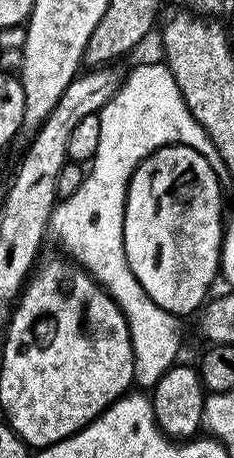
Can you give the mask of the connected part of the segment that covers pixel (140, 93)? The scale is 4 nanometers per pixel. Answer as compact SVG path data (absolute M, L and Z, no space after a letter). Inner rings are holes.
M140 65L129 77L125 76L120 88L100 109L98 116L102 127L102 139L98 139L98 151L87 166L82 187L78 187L74 195L63 198L52 212L50 233L51 236L60 237L61 247L69 253L67 256L81 266L84 272L90 274L102 286L105 293L114 299L116 306L124 312L132 340L132 354L136 360L135 384L141 390L151 391L158 383L158 379L166 375L168 368L177 364L179 357L176 356L180 353L180 325L176 322L179 321L177 314L167 313L165 309L158 307L158 303L154 303L154 299L146 295L142 283L134 279L134 271L130 271L130 263L124 250L124 208L128 194L128 180L132 178L140 163L160 148L162 139L171 139L178 143L184 137L193 137L200 141L204 128L191 119L180 121L186 117L184 100L180 98L180 93L175 87L156 89L156 69L152 65ZM156 113L165 113L176 121L168 121L163 125L162 122L156 121Z

